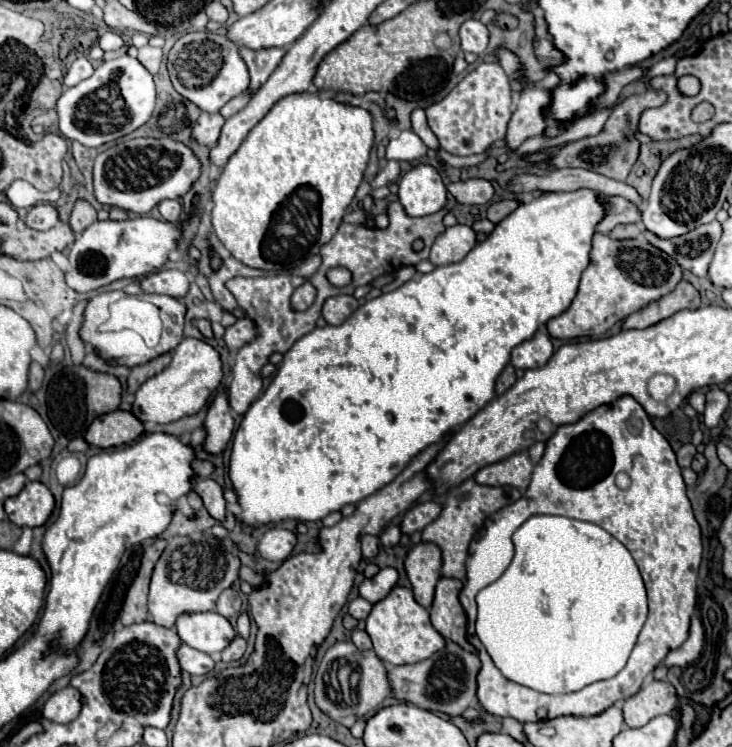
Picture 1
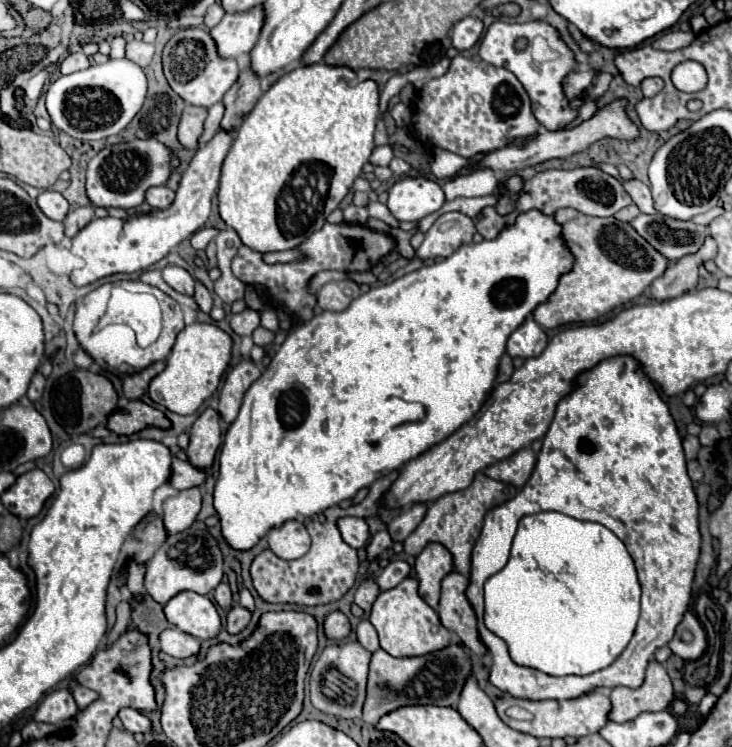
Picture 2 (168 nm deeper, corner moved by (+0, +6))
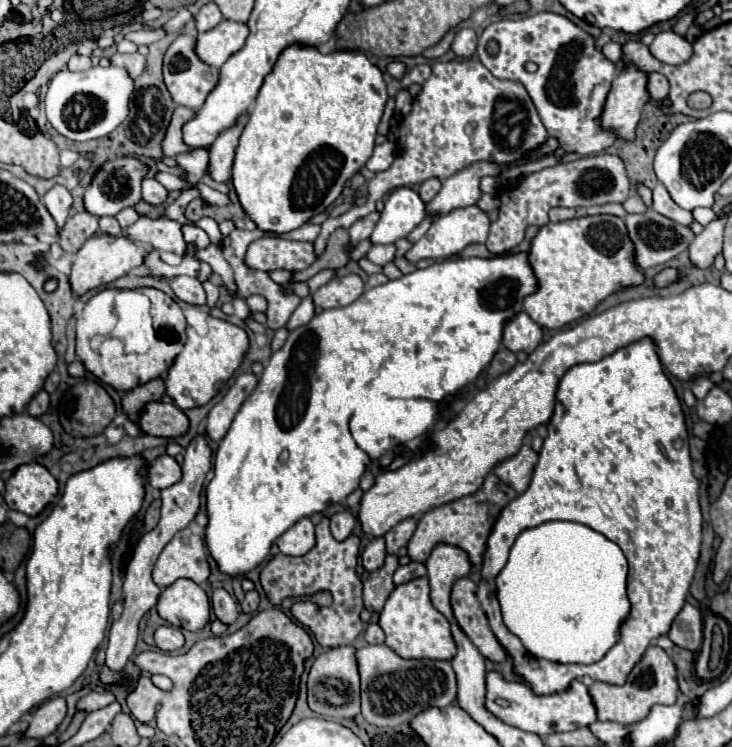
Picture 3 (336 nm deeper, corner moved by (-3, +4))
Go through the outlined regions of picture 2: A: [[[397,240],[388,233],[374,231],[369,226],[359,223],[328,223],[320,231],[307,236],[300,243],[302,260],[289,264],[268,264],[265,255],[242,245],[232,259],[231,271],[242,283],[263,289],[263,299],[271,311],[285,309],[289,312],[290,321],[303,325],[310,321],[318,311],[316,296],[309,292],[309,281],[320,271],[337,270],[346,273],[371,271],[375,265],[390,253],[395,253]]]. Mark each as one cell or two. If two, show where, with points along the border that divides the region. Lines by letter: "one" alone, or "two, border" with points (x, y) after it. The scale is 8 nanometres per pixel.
A: one

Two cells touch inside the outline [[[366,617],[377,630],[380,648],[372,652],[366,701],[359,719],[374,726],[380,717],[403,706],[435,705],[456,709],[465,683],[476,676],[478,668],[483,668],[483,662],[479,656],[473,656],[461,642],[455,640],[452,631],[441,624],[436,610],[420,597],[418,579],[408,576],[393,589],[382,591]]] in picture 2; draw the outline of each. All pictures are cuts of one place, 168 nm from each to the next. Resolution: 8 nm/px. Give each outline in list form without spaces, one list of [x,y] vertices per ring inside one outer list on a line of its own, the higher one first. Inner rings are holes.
[[[408,576],[393,589],[382,591],[366,617],[377,630],[380,648],[393,657],[428,655],[455,641],[455,635],[441,624],[436,610],[420,597],[416,577]]]
[[[457,640],[444,649],[416,657],[397,658],[379,648],[372,652],[366,701],[359,719],[374,726],[380,717],[403,706],[435,705],[456,709],[465,683],[476,676],[478,668],[483,668],[481,658],[473,656]]]

